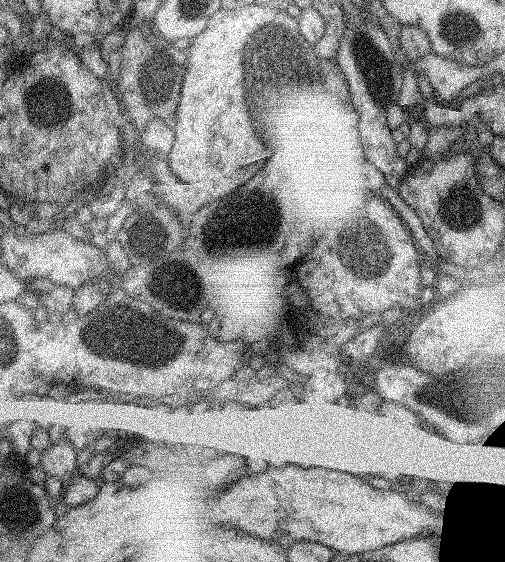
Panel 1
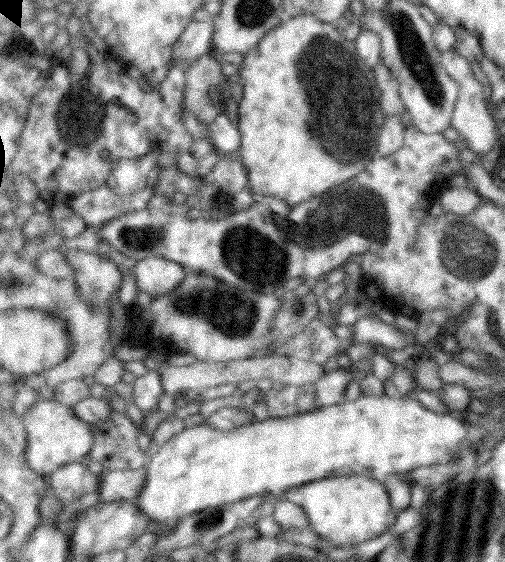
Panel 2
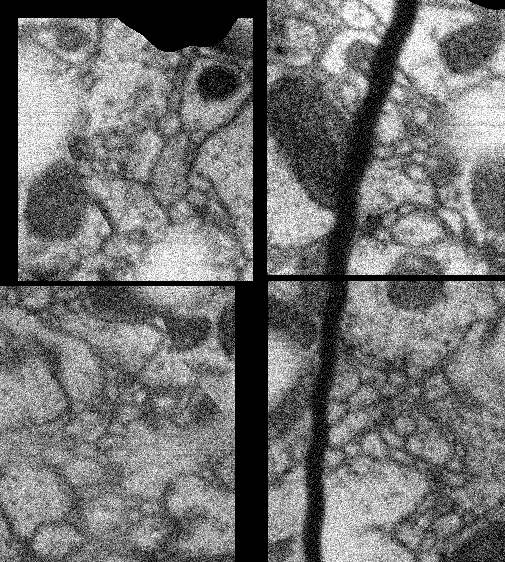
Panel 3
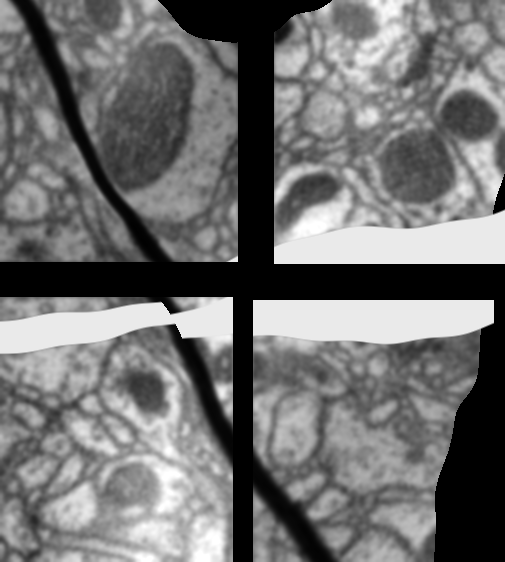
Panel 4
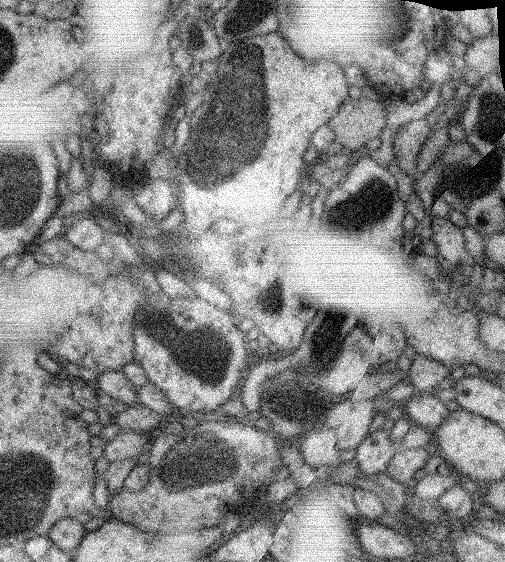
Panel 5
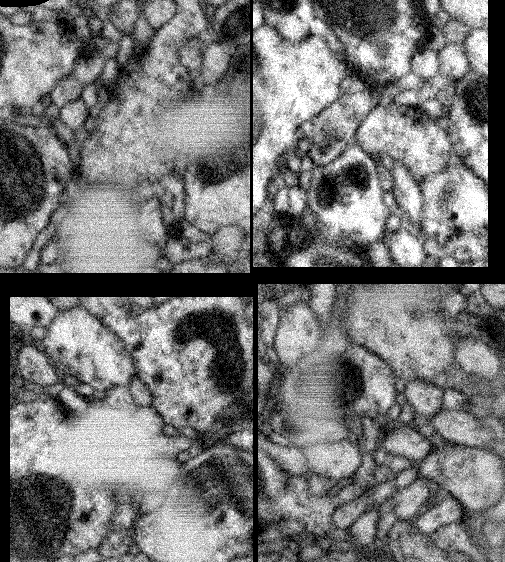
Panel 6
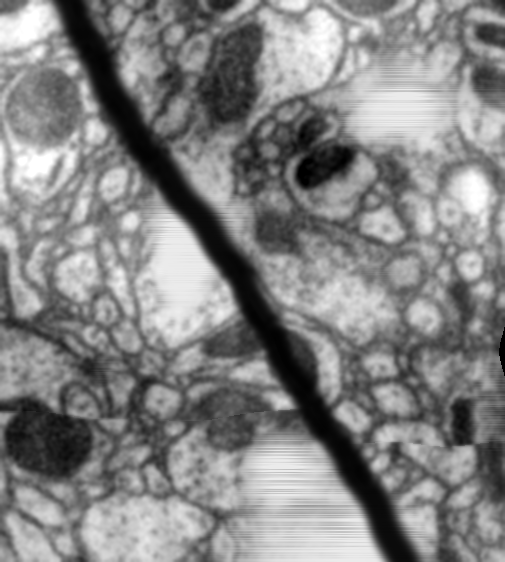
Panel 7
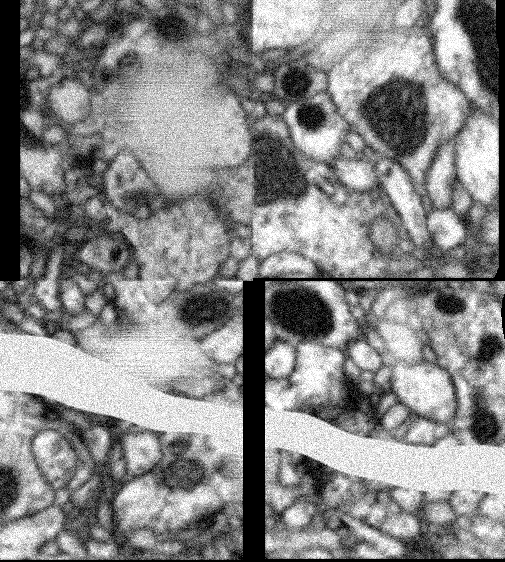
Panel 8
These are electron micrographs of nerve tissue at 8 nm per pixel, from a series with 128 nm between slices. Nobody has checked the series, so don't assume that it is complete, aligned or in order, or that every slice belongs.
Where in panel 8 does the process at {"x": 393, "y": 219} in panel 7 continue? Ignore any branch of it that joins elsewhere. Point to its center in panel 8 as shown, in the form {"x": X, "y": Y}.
{"x": 359, "y": 176}

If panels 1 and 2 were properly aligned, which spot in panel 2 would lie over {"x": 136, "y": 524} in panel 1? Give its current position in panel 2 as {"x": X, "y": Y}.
{"x": 223, "y": 468}

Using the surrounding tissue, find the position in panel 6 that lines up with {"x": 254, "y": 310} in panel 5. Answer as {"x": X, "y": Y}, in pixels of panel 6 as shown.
{"x": 265, "y": 322}

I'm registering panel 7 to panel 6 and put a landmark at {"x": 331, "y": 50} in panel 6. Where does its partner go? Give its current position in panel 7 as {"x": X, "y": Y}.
{"x": 337, "y": 32}

